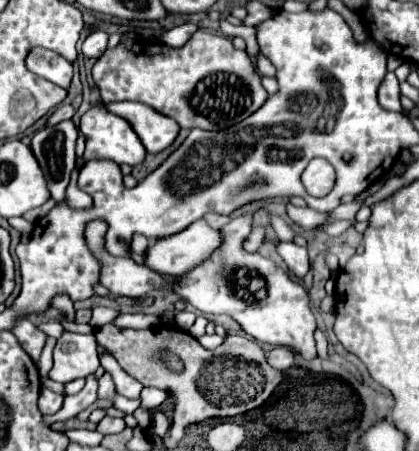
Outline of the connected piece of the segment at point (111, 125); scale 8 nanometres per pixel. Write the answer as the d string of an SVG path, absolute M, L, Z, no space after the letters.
M100 104L90 108L82 116L80 132L86 138L86 152L82 156L84 162L90 162L90 160L112 160L116 164L130 164L130 166L136 166L136 164L144 162L146 150L144 150L140 138L136 136L136 132L132 130L132 126L124 118L106 112Z

